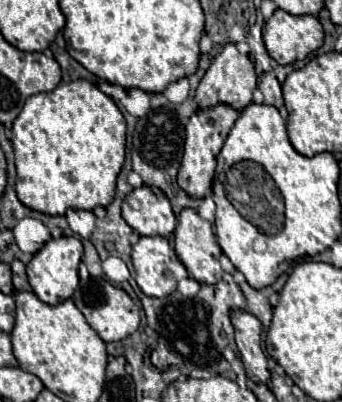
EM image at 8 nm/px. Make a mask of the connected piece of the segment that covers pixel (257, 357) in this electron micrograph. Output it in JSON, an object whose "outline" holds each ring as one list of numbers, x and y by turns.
{"outline":[[232,308,228,314,234,326,234,338,248,376,254,382,268,384,270,370,268,370,268,360,260,348,260,332,262,332,260,320,244,308]]}

